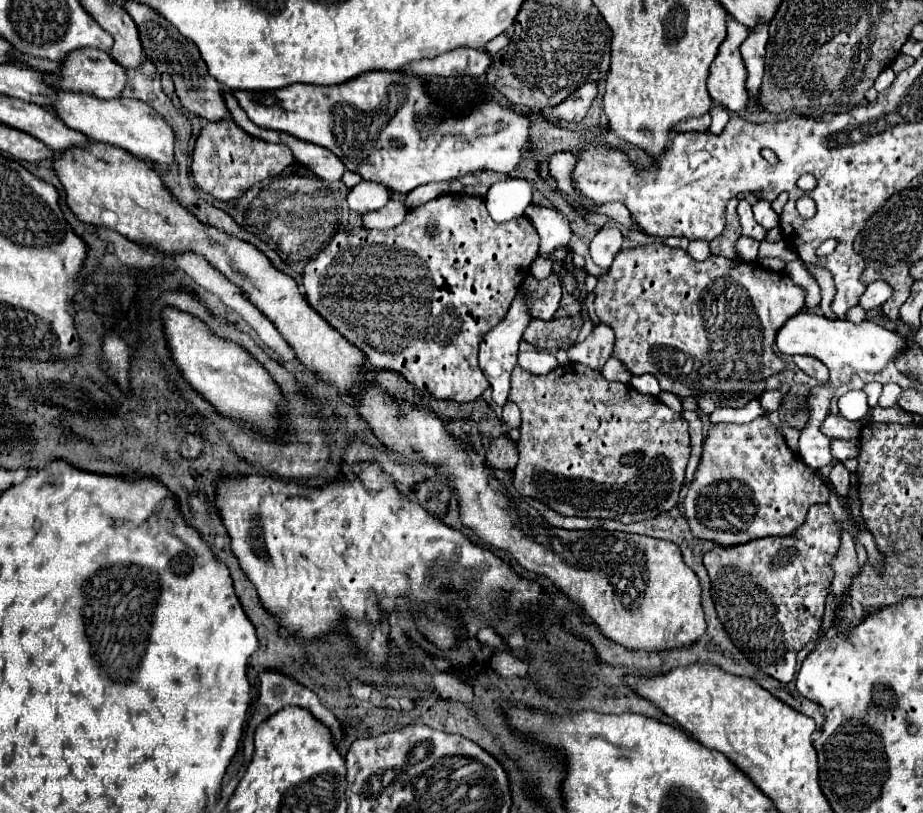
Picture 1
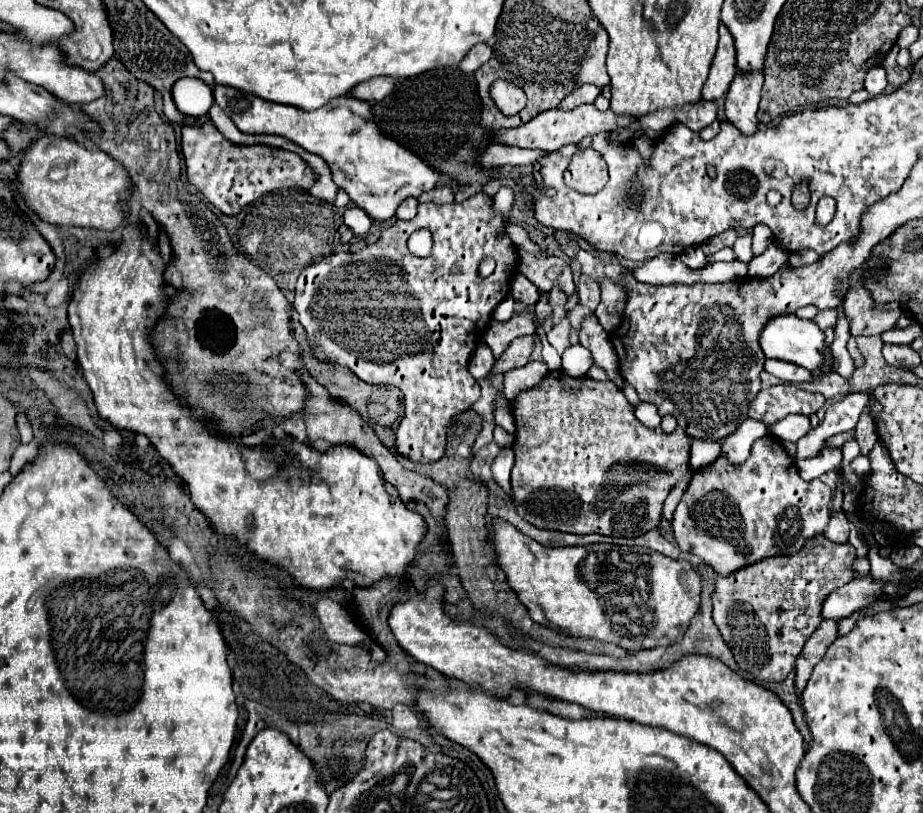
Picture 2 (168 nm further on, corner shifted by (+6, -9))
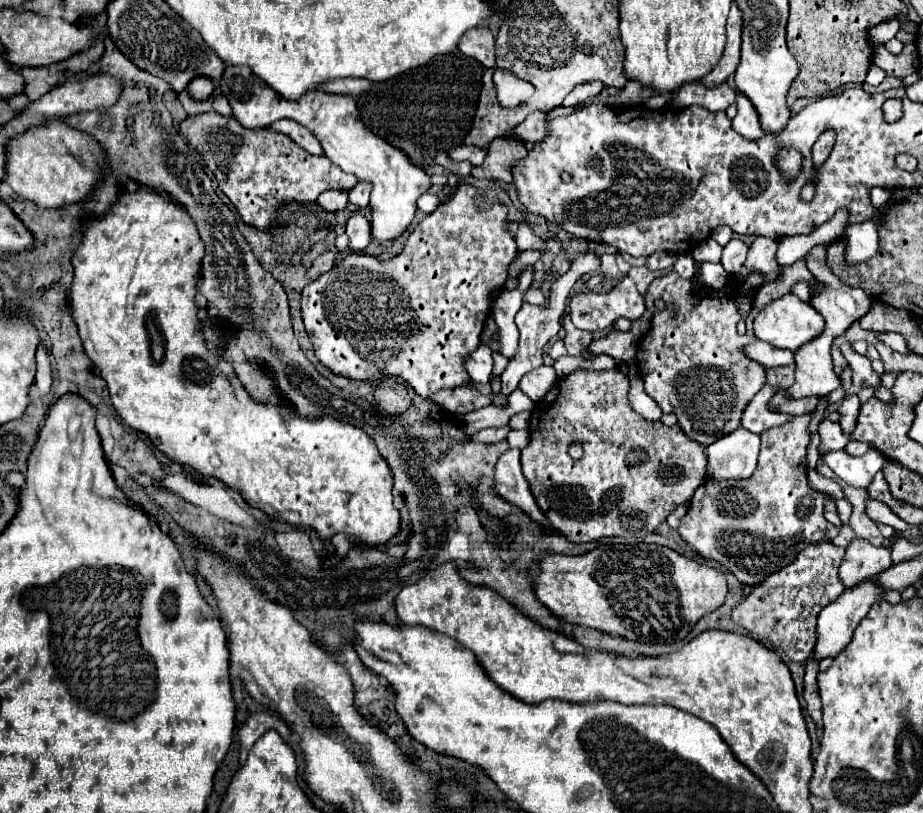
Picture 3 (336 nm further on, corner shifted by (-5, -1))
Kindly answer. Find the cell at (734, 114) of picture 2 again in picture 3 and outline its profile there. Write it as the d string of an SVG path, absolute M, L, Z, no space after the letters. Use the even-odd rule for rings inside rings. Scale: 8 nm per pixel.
M737 92L735 104L737 104L737 116L733 118L733 128L749 140L761 138L765 134L765 130L761 130L761 122L757 118L757 112L753 110L753 104L741 92Z

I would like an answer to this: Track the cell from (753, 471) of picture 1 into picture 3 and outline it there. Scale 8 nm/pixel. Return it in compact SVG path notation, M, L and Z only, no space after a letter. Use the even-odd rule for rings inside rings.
M801 414L785 426L761 432L761 454L753 476L749 476L747 480L733 480L733 482L717 482L715 478L707 478L705 484L701 484L695 490L689 504L689 512L679 524L681 538L695 552L699 552L709 560L715 560L725 570L733 572L735 578L747 586L759 584L765 576L793 562L795 556L805 546L821 540L833 540L839 534L839 528L823 516L827 496L823 492L813 490L807 480L805 454L809 444L809 424L811 416Z

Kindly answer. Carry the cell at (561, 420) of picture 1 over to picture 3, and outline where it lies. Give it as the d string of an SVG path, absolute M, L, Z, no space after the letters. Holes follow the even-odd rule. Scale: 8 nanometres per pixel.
M577 370L567 374L563 380L563 392L559 392L559 396L545 396L541 406L537 406L531 412L531 422L529 422L529 430L531 430L531 440L529 446L525 446L521 450L521 466L523 466L523 474L531 486L531 492L535 496L537 506L541 508L541 512L547 516L547 520L551 522L551 526L555 530L559 530L567 540L583 544L583 542L591 542L591 540L599 540L603 536L621 536L625 540L641 540L647 534L655 532L655 528L679 506L679 504L687 504L693 496L693 490L697 490L703 482L705 482L705 448L697 442L693 442L683 430L681 426L665 426L661 422L649 422L645 418L641 418L631 406L629 406L629 380L623 372L619 370ZM571 444L581 444L583 448L583 458L581 460L573 460L569 456L569 446Z

